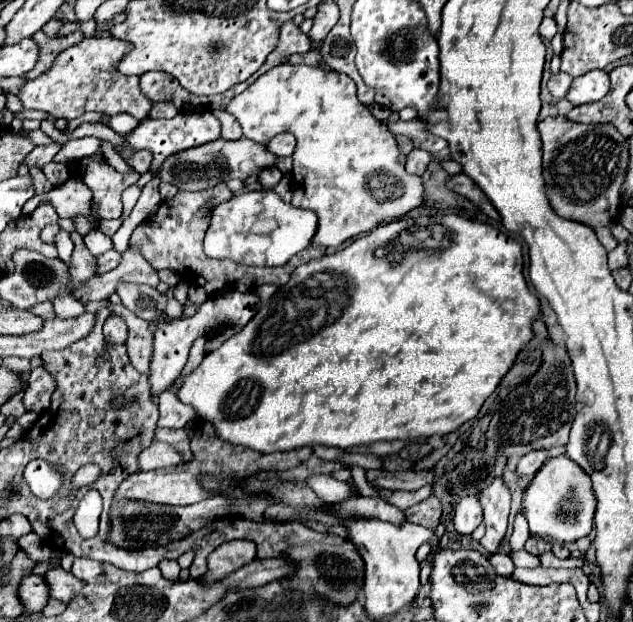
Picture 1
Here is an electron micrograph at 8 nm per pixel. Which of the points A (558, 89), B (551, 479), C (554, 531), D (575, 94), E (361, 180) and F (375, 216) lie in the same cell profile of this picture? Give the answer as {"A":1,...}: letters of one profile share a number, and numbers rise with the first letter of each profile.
{"A":1,"B":2,"C":2,"D":3,"E":4,"F":4}

